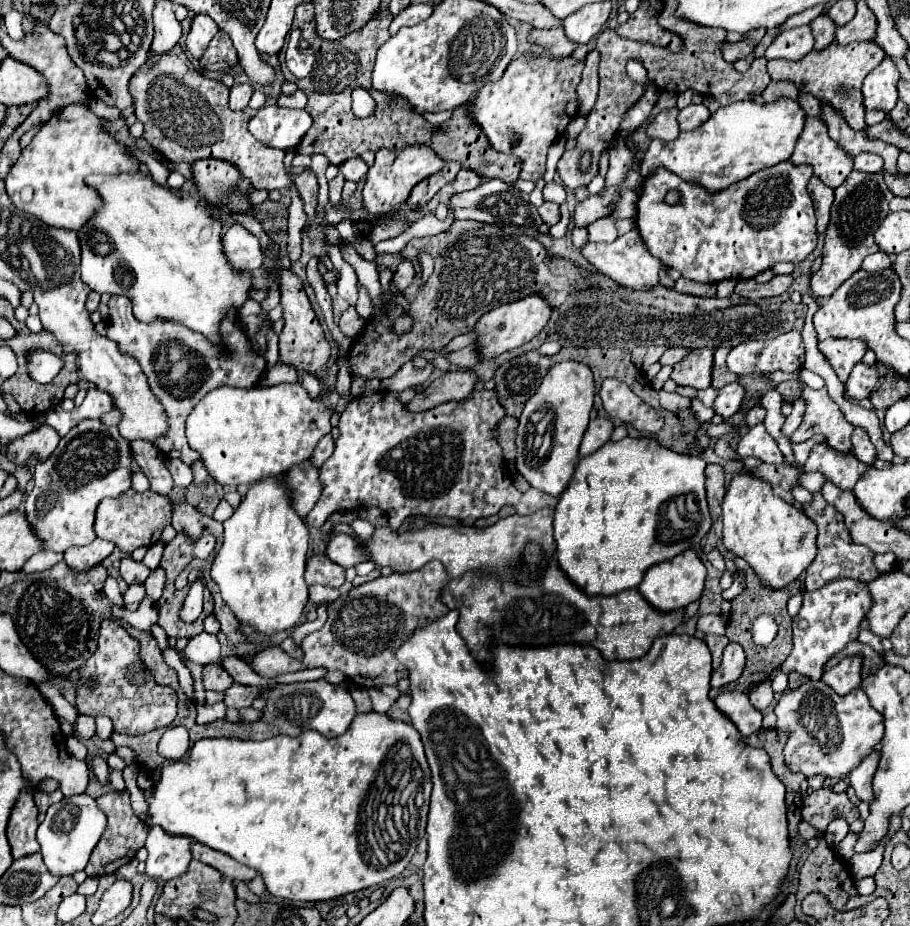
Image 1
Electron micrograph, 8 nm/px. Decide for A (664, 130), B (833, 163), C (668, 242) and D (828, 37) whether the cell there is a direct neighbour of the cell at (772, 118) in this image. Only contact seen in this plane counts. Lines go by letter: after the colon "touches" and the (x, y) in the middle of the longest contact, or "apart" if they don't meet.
A: touches (665, 140)
B: touches (798, 138)
C: touches (708, 191)
D: apart

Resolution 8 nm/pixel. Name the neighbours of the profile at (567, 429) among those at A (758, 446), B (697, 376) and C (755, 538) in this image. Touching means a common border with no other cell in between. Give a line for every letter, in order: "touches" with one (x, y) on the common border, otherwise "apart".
A: apart
B: apart
C: apart

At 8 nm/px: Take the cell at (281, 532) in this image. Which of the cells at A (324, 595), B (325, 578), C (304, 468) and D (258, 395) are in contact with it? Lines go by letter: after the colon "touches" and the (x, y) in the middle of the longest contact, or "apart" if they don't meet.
A: touches (308, 595)
B: touches (304, 573)
C: touches (291, 499)
D: touches (266, 476)

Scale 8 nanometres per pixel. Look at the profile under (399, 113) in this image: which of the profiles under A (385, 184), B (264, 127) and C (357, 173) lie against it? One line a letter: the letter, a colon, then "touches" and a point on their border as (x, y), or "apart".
A: touches (402, 148)
B: touches (308, 129)
C: touches (348, 158)

